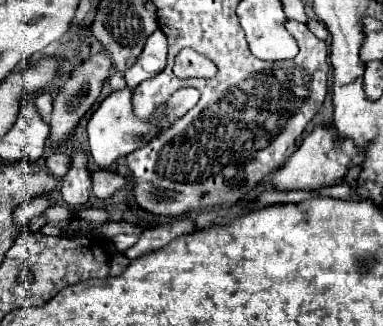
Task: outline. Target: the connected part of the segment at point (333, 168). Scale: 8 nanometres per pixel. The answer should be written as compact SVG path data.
M316 125L316 129L308 137L304 137L300 149L294 151L290 159L280 169L274 171L272 185L276 191L306 191L306 189L316 191L316 189L338 185L348 173L352 159L362 153L364 153L362 147L358 147L354 141L338 137L326 125Z

